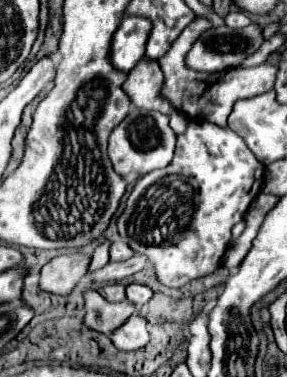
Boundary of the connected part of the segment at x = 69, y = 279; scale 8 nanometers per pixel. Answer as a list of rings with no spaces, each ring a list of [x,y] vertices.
[[[81,253],[59,255],[41,269],[39,287],[47,293],[67,297],[75,289],[79,279],[87,273],[87,265],[89,265],[89,255]]]

